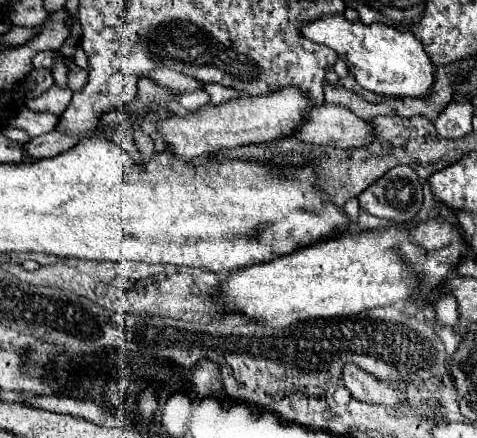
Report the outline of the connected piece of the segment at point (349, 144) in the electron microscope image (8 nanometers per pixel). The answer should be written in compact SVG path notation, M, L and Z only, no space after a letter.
M328 104L312 108L308 122L292 136L306 144L328 144L334 148L358 148L372 142L370 122L360 120L346 108Z

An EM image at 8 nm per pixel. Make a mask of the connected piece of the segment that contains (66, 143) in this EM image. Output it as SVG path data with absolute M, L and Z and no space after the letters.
M48 132L42 136L32 138L24 150L28 150L28 156L34 160L42 160L42 158L52 158L56 154L66 152L68 148L72 148L74 144L78 144L76 138L66 136L66 134L58 134L58 132Z

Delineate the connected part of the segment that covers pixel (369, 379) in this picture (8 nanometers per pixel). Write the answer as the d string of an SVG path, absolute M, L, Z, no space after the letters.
M356 364L344 366L342 380L350 390L352 398L366 404L384 404L394 408L398 402L404 400L404 392L400 384L380 380Z

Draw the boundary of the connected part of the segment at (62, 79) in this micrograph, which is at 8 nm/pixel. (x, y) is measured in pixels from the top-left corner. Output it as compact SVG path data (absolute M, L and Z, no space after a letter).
M62 56L56 58L52 74L54 74L54 84L56 86L66 86L68 84L68 68L64 66L64 58Z

